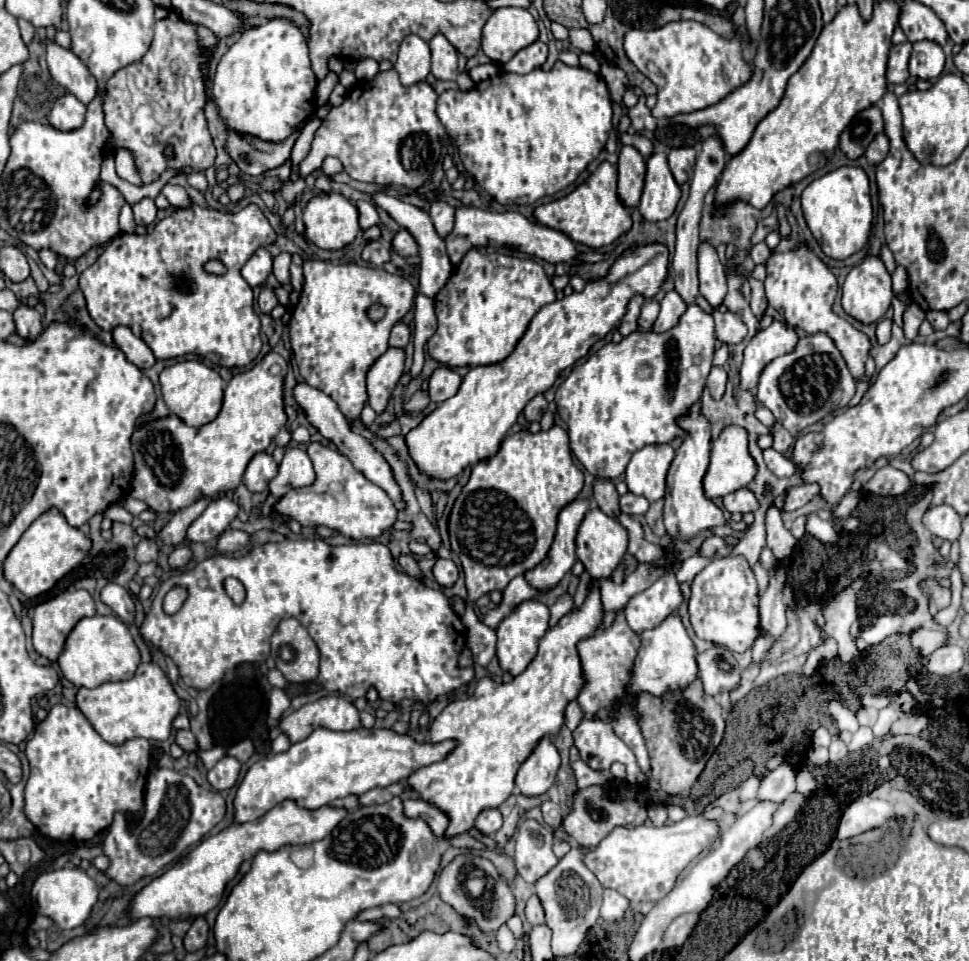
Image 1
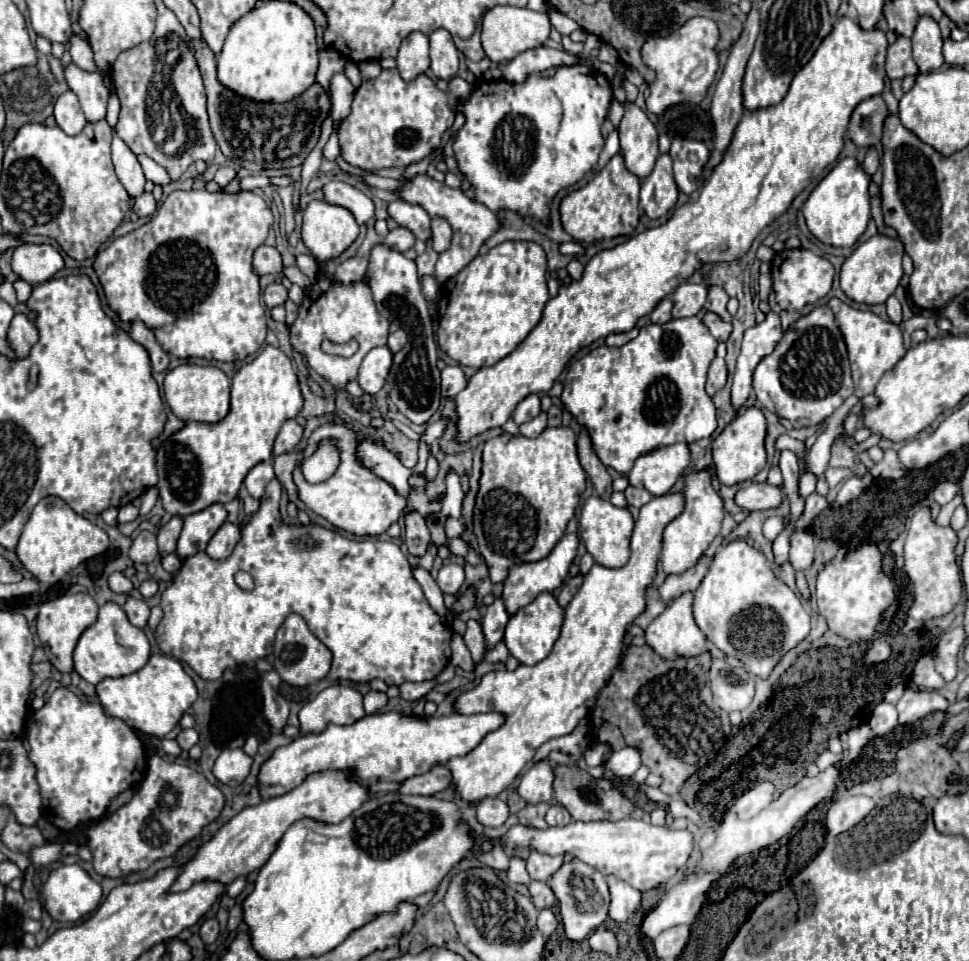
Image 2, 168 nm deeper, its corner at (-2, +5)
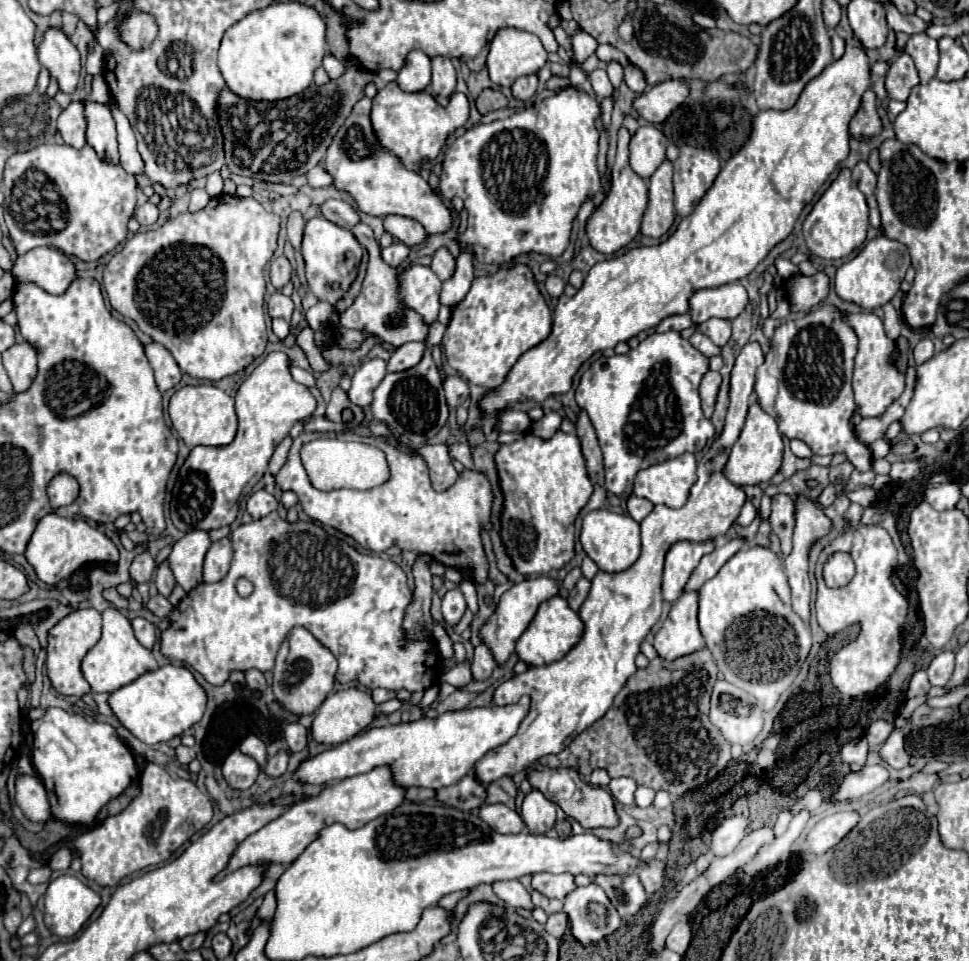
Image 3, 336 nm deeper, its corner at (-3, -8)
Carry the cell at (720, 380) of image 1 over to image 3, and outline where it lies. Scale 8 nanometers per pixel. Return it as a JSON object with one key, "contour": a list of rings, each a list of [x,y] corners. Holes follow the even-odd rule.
{"contour":[[[707,372],[701,380],[699,386],[699,396],[701,396],[701,406],[703,406],[703,414],[707,418],[711,418],[713,414],[713,404],[717,398],[717,388],[721,386],[721,374],[719,372]]]}

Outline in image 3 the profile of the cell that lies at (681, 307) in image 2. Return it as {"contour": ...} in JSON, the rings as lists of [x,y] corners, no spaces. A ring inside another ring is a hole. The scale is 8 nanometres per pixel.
{"contour":[[[731,282],[719,288],[709,288],[709,290],[697,290],[691,300],[691,316],[695,324],[701,324],[709,318],[725,318],[733,320],[737,318],[745,306],[749,304],[749,296],[745,286],[739,282]]]}

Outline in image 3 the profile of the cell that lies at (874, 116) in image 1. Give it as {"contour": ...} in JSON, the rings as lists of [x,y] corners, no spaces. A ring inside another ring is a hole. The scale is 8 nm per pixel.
{"contour":[[[869,88],[863,98],[857,114],[849,122],[851,136],[855,138],[873,138],[881,132],[881,118],[875,108],[875,92]]]}

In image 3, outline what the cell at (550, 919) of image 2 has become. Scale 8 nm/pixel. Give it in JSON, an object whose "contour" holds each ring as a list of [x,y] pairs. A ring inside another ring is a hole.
{"contour":[[[565,912],[551,914],[551,916],[549,916],[549,920],[547,920],[547,924],[545,924],[545,930],[547,930],[549,934],[553,934],[553,936],[561,938],[561,936],[563,936],[563,932],[565,932],[565,928],[567,928],[567,920],[569,920],[569,916],[567,916]]]}

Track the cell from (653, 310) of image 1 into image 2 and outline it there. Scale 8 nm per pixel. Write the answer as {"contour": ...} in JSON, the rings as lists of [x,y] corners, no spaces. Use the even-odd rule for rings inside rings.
{"contour":[[[668,295],[668,297],[664,297],[658,305],[656,305],[656,309],[650,313],[650,321],[652,323],[668,323],[672,317],[670,317],[670,311],[672,311],[672,297]]]}

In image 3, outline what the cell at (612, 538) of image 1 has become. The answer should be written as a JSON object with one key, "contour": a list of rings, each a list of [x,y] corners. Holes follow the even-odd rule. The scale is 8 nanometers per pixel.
{"contour":[[[599,508],[589,512],[583,518],[581,526],[581,546],[587,552],[587,556],[605,572],[623,572],[635,560],[641,552],[641,538],[639,538],[639,522],[635,522],[629,514],[615,514],[607,508]]]}

